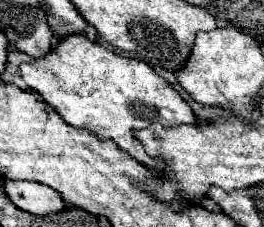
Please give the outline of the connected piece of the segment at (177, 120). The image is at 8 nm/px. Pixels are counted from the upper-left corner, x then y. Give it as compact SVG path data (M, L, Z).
M86 34L58 38L46 58L34 58L32 62L20 64L20 76L64 122L74 128L90 130L98 138L114 140L120 150L152 170L162 168L164 162L150 158L142 144L134 140L132 130L146 128L148 122L160 122L162 126L196 124L192 108L146 62L116 54L98 42L90 42Z

